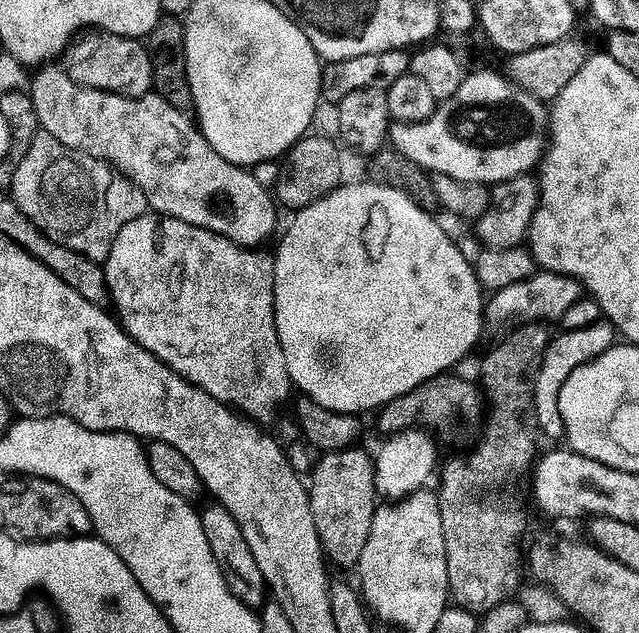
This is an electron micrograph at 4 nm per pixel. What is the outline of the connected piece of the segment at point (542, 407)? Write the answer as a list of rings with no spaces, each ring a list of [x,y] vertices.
[[[599,322],[580,332],[561,331],[553,339],[552,345],[546,352],[546,358],[540,367],[536,390],[537,418],[540,423],[540,431],[545,437],[548,435],[550,439],[560,441],[565,439],[564,419],[560,409],[562,388],[566,386],[566,382],[576,370],[609,352],[617,343],[617,340],[617,329],[608,322]]]

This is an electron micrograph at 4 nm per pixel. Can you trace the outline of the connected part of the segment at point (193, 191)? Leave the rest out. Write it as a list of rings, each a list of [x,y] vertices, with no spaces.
[[[44,66],[30,80],[30,95],[38,114],[41,129],[47,135],[58,138],[62,146],[70,146],[79,152],[111,164],[117,172],[139,186],[148,199],[153,213],[170,220],[181,220],[190,226],[198,226],[226,238],[239,248],[260,250],[260,247],[276,232],[277,201],[273,193],[263,188],[247,168],[237,168],[226,162],[209,146],[199,127],[185,113],[178,111],[159,94],[130,98],[113,92],[83,88],[76,84],[63,67]]]

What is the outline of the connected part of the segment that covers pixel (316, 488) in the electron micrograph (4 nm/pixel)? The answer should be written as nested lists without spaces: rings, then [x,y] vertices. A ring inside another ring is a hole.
[[[353,446],[321,455],[310,473],[308,501],[312,507],[312,521],[324,554],[340,568],[355,569],[359,565],[378,509],[374,460],[362,449]]]

